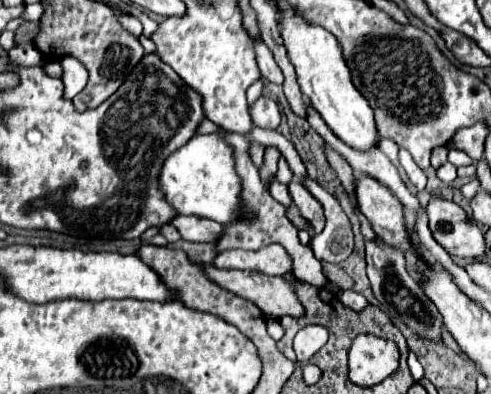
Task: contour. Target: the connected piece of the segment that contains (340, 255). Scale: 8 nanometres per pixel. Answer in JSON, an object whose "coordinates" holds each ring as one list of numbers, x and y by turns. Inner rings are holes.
{"coordinates":[[308,177,304,185,322,203,324,215,326,215,324,231,320,235,314,235,310,243,314,257,320,263,342,263,354,249,352,225,344,215,344,211,340,209,338,201,330,193,326,193,316,181]]}

